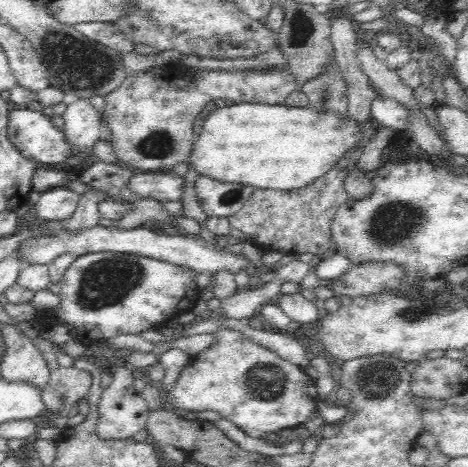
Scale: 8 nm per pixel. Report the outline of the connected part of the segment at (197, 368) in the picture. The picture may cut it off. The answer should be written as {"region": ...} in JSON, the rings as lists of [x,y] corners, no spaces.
{"region":[[[226,328],[214,332],[211,345],[198,355],[192,356],[177,376],[173,388],[162,394],[162,400],[164,408],[170,411],[214,411],[220,415],[220,419],[234,423],[238,431],[243,430],[254,439],[264,439],[268,432],[279,434],[285,429],[293,430],[305,424],[317,409],[316,395],[314,379],[302,368],[282,359],[272,352],[271,348],[258,344],[243,332],[238,332],[235,328]]]}

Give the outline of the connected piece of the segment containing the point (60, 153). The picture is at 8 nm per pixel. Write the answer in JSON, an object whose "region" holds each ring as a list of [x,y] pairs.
{"region":[[[14,109],[8,117],[6,136],[28,159],[42,164],[64,162],[70,145],[62,129],[57,128],[42,111]]]}

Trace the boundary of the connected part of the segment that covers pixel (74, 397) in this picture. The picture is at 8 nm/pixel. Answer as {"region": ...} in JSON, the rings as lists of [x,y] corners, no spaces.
{"region":[[[59,366],[51,371],[48,384],[40,391],[44,410],[52,413],[75,410],[78,403],[87,398],[92,379],[92,372],[75,366]]]}

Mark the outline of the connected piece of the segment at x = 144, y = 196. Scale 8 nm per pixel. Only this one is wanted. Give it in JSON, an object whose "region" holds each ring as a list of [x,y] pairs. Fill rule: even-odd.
{"region":[[[137,172],[126,182],[126,187],[138,200],[156,200],[160,203],[180,201],[184,179],[171,172]]]}

